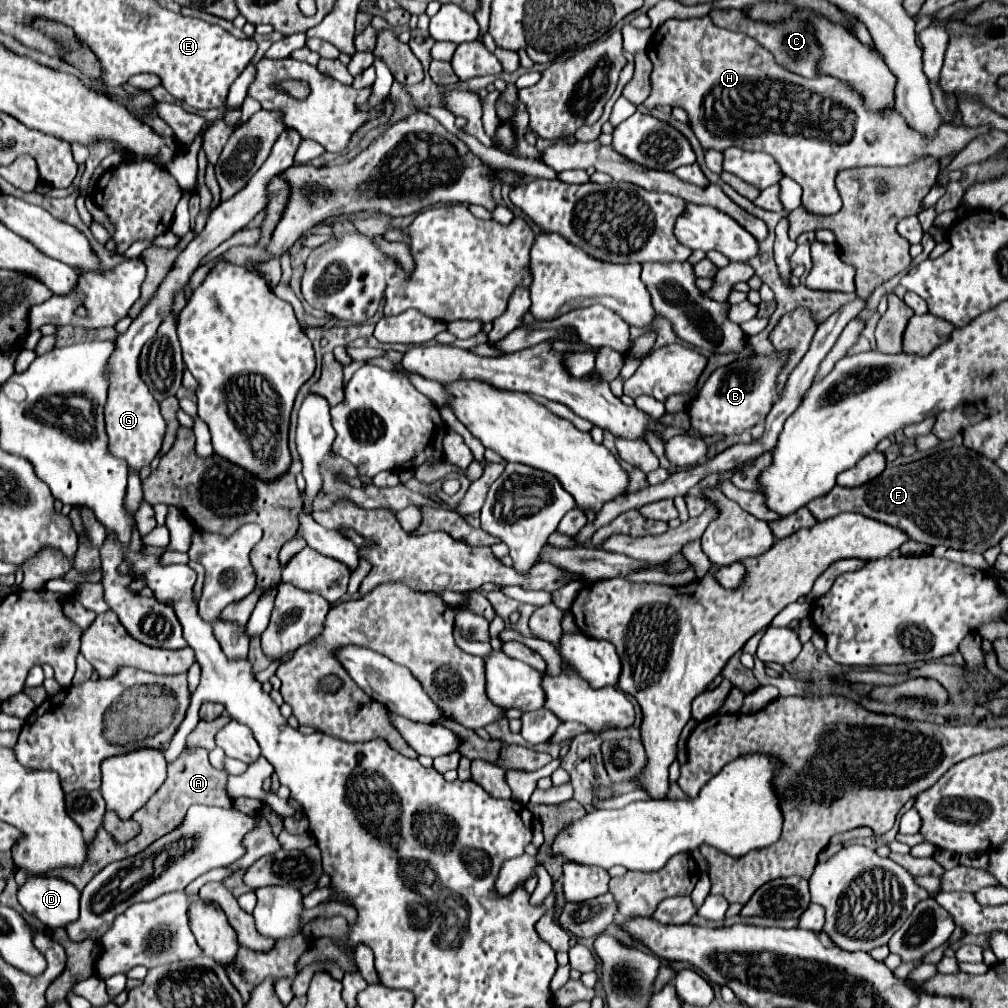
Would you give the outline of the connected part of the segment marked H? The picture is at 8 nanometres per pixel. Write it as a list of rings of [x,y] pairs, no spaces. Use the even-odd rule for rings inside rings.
[[[709,16],[689,18],[689,20],[667,20],[653,34],[647,56],[653,62],[651,72],[651,94],[643,102],[645,108],[655,106],[679,106],[687,112],[689,124],[705,150],[723,150],[729,146],[739,146],[743,150],[759,150],[771,154],[785,176],[793,178],[803,188],[801,204],[813,214],[835,214],[841,208],[841,198],[835,188],[835,176],[839,170],[855,166],[903,166],[913,162],[923,154],[935,158],[955,154],[965,148],[971,138],[990,131],[987,125],[976,128],[943,124],[935,138],[923,140],[919,134],[911,132],[903,118],[893,110],[869,112],[865,108],[865,98],[859,96],[853,86],[837,78],[803,78],[779,68],[771,54],[747,34],[737,34],[731,30],[717,28]]]

